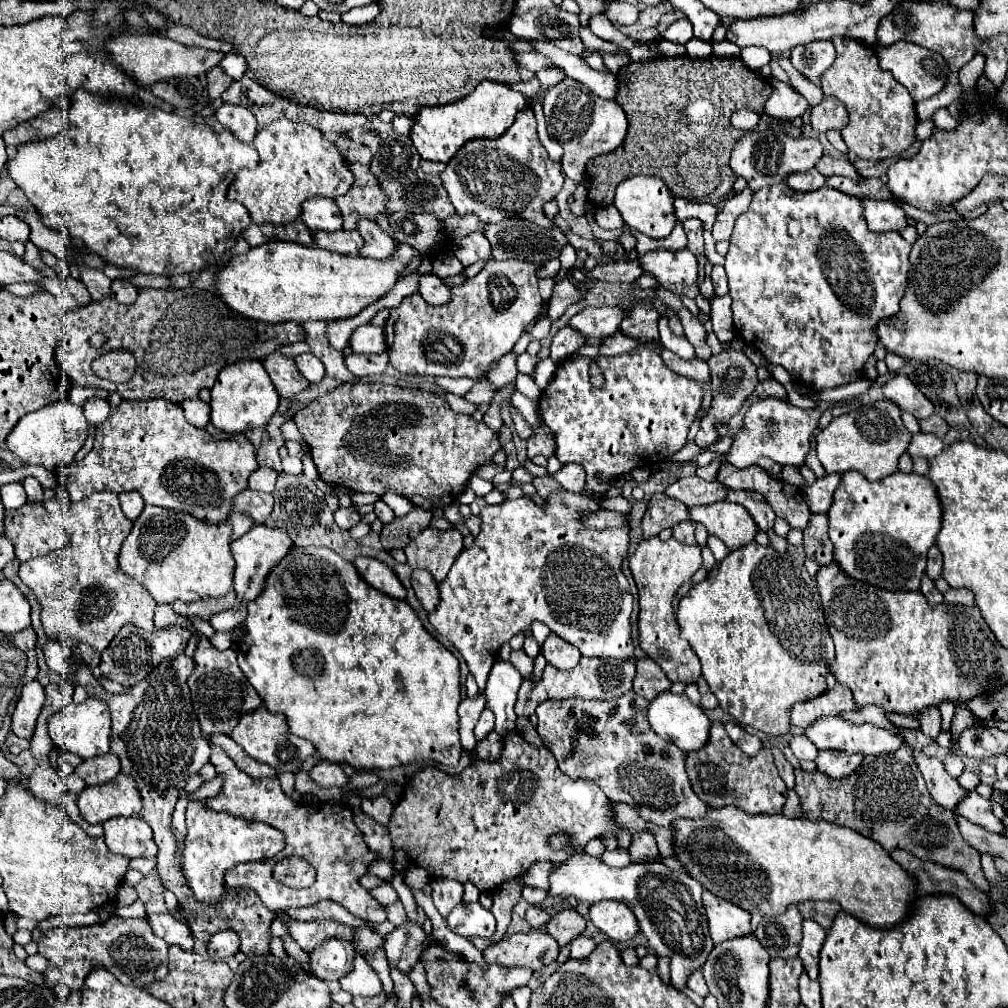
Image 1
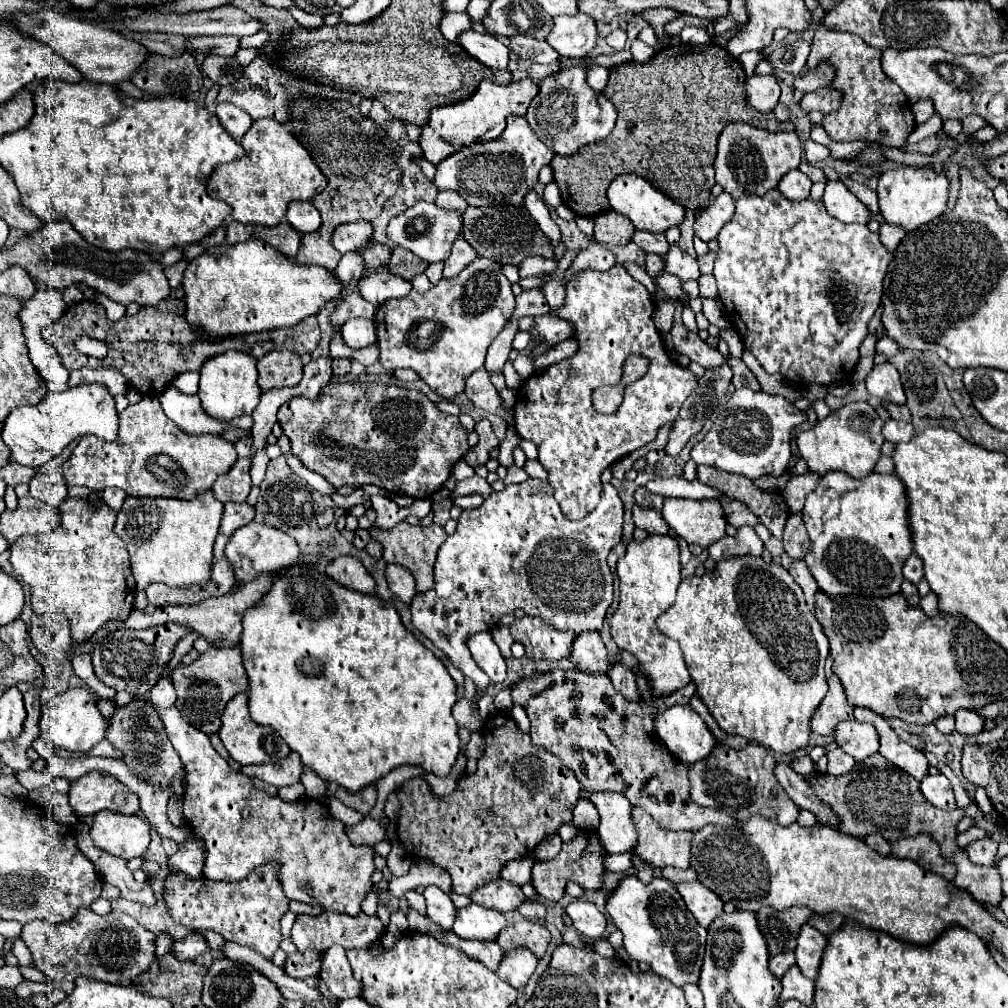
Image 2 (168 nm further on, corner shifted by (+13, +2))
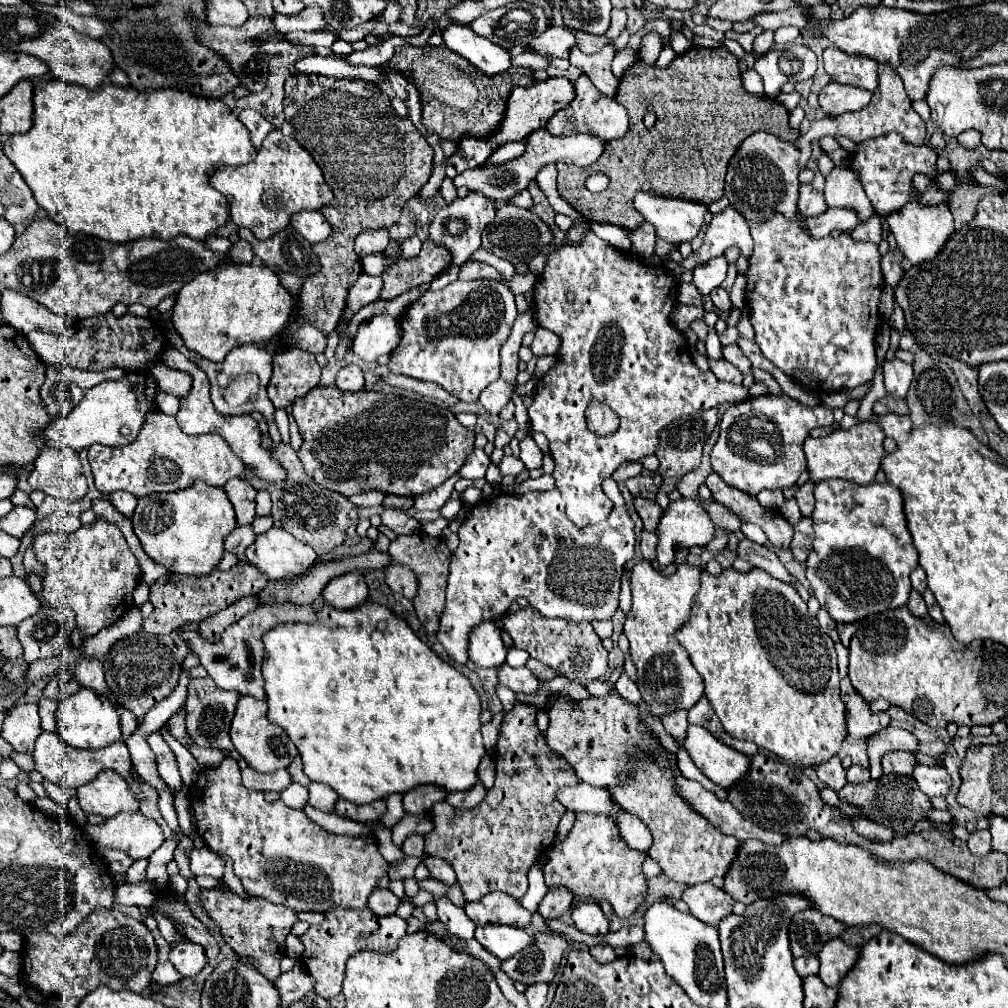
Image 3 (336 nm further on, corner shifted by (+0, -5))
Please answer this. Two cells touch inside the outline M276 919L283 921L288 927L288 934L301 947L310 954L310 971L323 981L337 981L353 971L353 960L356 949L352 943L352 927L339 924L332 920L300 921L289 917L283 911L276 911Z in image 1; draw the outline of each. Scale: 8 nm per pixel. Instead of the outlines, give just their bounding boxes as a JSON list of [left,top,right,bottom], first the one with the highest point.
[[276,911,352,954],[310,939,356,981]]

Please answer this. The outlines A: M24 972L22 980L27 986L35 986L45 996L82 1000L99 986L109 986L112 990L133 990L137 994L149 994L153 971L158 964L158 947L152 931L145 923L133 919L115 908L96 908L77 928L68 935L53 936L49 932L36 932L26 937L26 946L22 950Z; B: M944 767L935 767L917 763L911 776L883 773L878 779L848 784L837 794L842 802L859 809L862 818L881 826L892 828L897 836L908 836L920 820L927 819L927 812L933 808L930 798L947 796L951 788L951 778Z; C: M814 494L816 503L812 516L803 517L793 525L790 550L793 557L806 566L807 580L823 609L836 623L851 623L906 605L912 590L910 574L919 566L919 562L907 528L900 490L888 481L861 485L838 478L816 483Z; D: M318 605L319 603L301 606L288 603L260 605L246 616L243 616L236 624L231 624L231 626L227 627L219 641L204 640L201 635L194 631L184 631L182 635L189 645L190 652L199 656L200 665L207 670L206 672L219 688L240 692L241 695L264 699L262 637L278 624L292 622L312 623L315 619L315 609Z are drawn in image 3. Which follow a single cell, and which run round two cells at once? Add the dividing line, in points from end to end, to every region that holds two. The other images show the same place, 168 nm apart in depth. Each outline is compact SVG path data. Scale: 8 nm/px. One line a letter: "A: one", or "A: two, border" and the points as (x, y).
A: one
B: two, border (910, 776), (918, 787), (929, 798)
C: two, border (810, 516), (814, 537), (812, 549), (806, 557), (805, 564)
D: one

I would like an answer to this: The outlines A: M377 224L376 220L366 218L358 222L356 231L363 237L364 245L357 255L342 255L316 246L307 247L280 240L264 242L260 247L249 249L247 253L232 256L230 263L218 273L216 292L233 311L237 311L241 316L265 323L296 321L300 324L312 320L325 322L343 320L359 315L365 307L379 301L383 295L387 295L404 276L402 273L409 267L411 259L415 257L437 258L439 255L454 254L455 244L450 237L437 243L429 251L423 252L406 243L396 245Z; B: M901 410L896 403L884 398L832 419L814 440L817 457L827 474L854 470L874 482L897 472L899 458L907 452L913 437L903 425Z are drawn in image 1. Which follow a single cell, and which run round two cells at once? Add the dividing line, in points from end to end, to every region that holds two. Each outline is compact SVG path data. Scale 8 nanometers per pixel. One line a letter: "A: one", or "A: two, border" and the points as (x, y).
A: two, border (396, 245), (386, 258), (372, 258), (359, 254)
B: one

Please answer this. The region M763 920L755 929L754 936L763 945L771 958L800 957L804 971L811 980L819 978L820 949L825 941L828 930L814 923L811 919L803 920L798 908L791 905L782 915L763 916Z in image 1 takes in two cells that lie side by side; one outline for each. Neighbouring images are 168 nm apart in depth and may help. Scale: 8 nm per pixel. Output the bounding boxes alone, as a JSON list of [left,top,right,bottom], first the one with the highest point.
[[754,905,804,958],[798,919,828,980]]

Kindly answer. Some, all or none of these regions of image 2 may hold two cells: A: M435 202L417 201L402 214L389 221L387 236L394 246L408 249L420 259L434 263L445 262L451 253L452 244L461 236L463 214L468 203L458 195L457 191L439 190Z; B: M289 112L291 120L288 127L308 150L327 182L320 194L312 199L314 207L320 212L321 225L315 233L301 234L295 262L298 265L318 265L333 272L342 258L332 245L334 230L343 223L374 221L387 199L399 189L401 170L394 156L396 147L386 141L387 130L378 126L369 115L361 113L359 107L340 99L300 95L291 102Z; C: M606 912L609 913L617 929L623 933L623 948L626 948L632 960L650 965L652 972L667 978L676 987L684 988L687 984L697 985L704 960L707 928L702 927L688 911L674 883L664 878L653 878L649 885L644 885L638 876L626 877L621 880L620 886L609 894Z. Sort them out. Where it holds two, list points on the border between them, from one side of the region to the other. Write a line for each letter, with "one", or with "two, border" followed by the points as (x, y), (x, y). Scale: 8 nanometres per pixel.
A: two, border (435, 203), (447, 209), (458, 210), (462, 214)
B: one
C: one

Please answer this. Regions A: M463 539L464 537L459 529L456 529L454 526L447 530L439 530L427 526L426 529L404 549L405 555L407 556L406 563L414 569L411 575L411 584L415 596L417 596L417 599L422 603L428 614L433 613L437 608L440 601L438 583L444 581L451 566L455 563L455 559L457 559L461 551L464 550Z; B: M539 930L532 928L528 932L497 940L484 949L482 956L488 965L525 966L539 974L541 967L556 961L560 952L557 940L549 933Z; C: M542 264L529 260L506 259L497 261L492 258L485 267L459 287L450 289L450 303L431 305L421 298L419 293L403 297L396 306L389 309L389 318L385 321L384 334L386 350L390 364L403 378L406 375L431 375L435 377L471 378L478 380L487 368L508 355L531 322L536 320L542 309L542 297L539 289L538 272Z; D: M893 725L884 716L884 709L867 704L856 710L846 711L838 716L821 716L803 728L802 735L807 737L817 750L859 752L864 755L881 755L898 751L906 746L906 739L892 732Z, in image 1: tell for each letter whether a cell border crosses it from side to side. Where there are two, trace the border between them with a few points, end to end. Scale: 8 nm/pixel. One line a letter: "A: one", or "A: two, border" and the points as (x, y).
A: two, border (414, 570), (416, 568), (426, 570), (437, 583)
B: one
C: one
D: two, border (838, 715), (845, 720), (857, 724), (871, 723), (890, 729)

